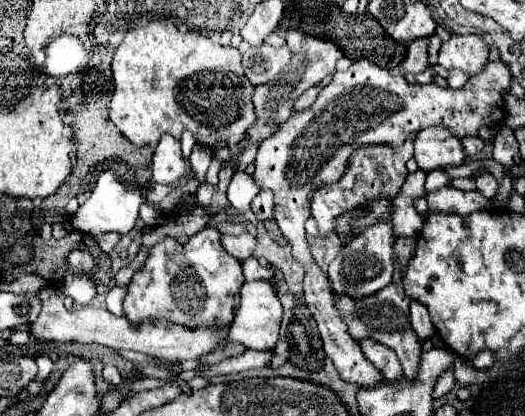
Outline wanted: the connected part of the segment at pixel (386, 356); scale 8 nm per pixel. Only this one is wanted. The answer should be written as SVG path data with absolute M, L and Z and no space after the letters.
M363 338L363 342L359 342L363 354L377 366L383 370L383 376L387 378L387 382L399 380L403 370L401 364L395 356L393 350L387 350L387 346L379 346L379 342L375 342L373 338Z

